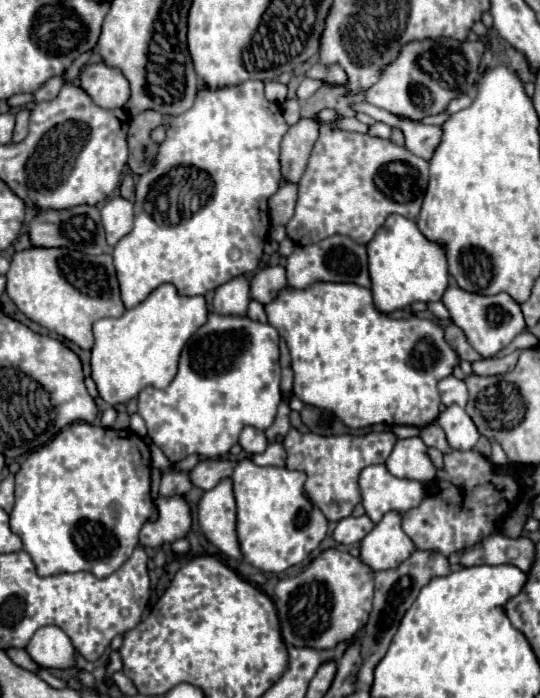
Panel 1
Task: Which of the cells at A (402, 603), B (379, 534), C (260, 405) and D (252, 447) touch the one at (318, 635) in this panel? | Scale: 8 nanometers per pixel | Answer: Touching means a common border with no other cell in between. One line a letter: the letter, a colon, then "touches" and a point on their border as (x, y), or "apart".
A: touches (372, 603)
B: touches (367, 564)
C: apart
D: apart

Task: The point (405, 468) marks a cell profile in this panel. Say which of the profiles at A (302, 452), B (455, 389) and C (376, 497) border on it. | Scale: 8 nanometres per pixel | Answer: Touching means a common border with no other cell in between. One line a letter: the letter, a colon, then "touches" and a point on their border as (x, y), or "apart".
A: touches (391, 451)
B: apart
C: touches (404, 478)

